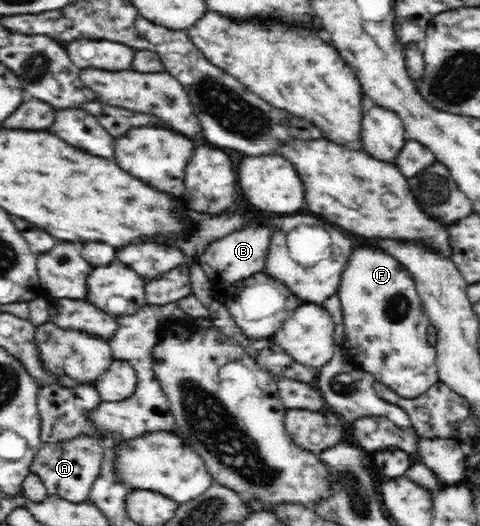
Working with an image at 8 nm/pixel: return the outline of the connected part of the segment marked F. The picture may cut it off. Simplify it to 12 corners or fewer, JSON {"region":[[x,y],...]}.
{"region":[[356,249],[336,294],[356,365],[398,395],[439,380],[414,274]]}

